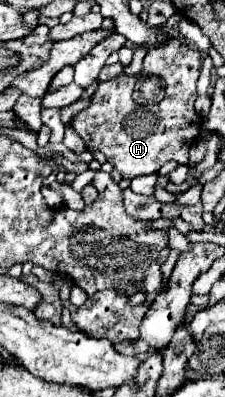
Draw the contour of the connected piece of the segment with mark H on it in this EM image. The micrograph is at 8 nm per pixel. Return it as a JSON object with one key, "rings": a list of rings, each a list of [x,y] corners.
{"rings":[[[169,38],[165,46],[153,46],[153,50],[147,52],[141,70],[141,76],[157,76],[165,84],[163,102],[155,106],[135,104],[131,96],[139,78],[121,74],[97,86],[89,106],[71,120],[71,126],[83,138],[87,148],[101,150],[107,156],[107,162],[113,164],[125,180],[141,174],[153,174],[169,160],[187,164],[189,146],[199,138],[201,126],[201,118],[193,110],[199,66],[201,54],[197,48],[183,46],[181,38]]]}

